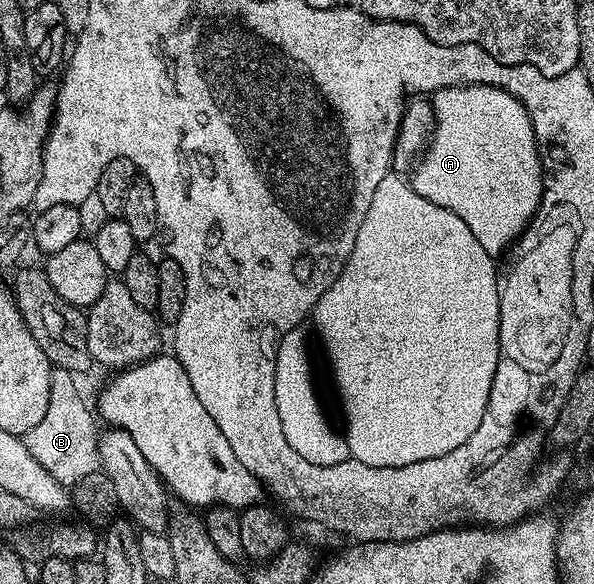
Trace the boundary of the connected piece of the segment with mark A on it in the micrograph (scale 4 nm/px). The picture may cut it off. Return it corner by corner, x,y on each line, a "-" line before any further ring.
443,86
435,94
438,95
432,98
433,133
429,137
429,143
424,153
417,159
416,165
413,167
414,175
409,175
410,187
416,192
420,192
420,196
432,200
432,204
436,204
440,208
448,208
448,212
456,212
456,216
460,216
460,220
464,220
464,224
468,224
468,229
472,232
472,236
476,236
477,242
484,247
484,252
501,256
506,249
506,253
511,249
515,240
521,238
522,231
534,219
534,214
538,211
538,205
542,199
542,156
538,153
538,141
534,135
532,120
522,101
509,94
507,90
501,90
495,86

